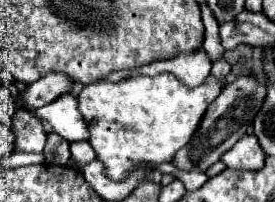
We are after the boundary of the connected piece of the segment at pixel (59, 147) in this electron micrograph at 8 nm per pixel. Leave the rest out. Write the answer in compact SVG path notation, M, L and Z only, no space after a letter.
M50 132L46 148L44 148L44 158L46 158L46 164L68 164L70 142L66 142L58 134Z

